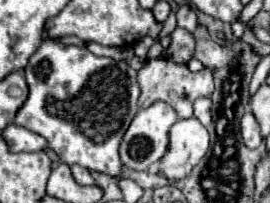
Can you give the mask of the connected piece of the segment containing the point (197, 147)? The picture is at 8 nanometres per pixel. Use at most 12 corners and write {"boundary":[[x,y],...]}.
{"boundary":[[196,118],[170,128],[160,174],[182,180],[206,154],[208,130]]}

